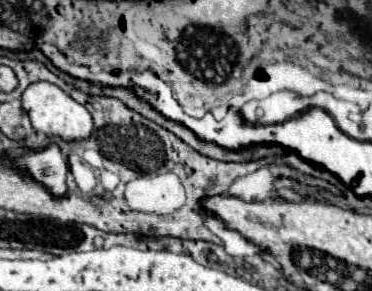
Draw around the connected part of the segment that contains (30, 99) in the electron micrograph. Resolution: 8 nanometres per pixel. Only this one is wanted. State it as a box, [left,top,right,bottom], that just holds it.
[21,81,93,141]

